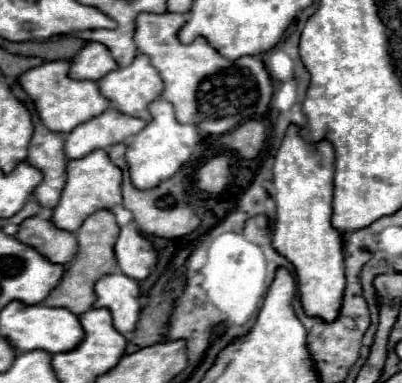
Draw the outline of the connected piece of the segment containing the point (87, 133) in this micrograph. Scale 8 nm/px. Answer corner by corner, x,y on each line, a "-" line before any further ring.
108,109
98,117
78,125
66,135
66,157
82,159
94,149
106,149
136,135
146,123
136,117
126,117
116,109

